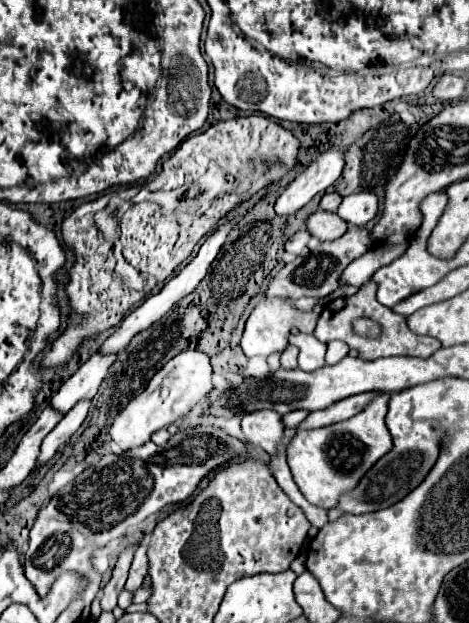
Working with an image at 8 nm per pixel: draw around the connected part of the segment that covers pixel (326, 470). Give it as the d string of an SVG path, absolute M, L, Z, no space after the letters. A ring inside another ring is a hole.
M381 393L375 397L375 401L367 403L367 409L359 411L355 417L315 431L297 433L295 441L289 443L287 463L297 487L311 505L333 509L339 503L339 497L351 491L355 483L359 483L361 477L393 447L389 429L385 425L389 397L389 393Z

